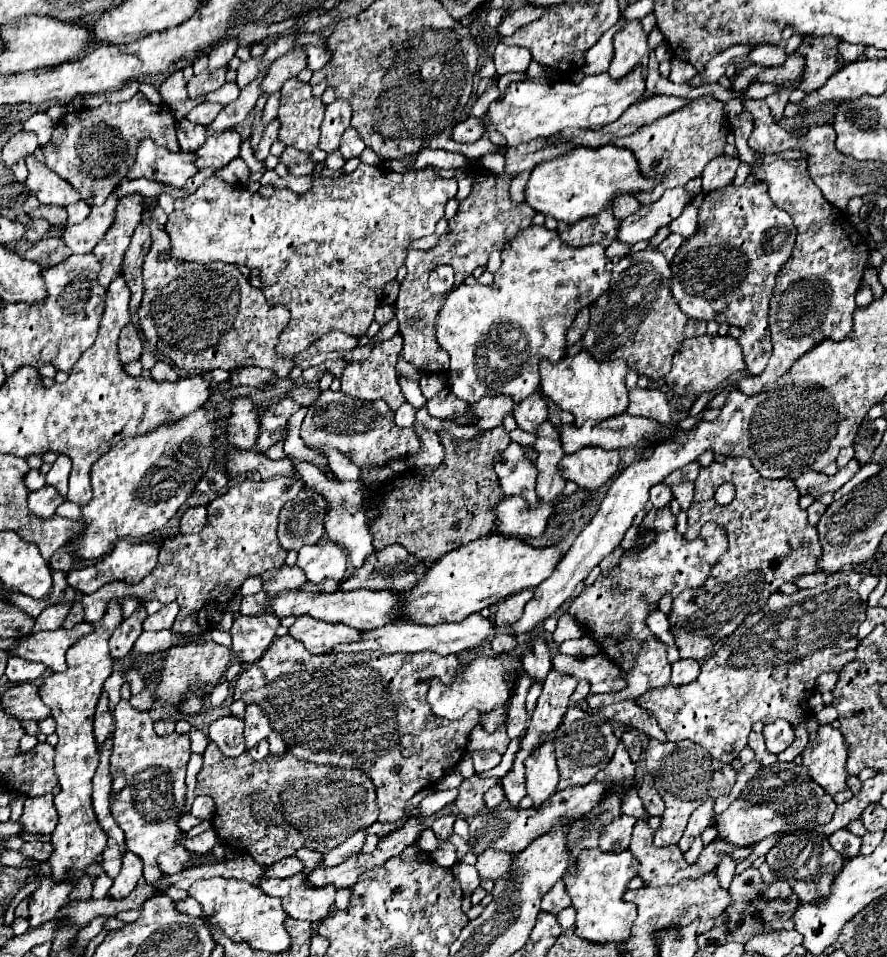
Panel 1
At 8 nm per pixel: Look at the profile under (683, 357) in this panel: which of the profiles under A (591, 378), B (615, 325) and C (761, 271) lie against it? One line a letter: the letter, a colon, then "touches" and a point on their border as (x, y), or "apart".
A: apart
B: touches (677, 350)
C: touches (742, 354)

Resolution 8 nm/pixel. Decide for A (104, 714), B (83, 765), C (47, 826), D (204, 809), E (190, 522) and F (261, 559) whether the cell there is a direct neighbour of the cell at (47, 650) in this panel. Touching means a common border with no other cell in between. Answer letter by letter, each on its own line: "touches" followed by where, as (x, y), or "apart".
A: apart
B: touches (68, 648)
C: apart
D: apart
E: apart
F: touches (89, 622)

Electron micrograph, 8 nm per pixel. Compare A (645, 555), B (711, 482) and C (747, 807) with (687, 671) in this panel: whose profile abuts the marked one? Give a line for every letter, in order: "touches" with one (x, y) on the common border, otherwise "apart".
A: touches (670, 674)
B: touches (691, 659)
C: apart

